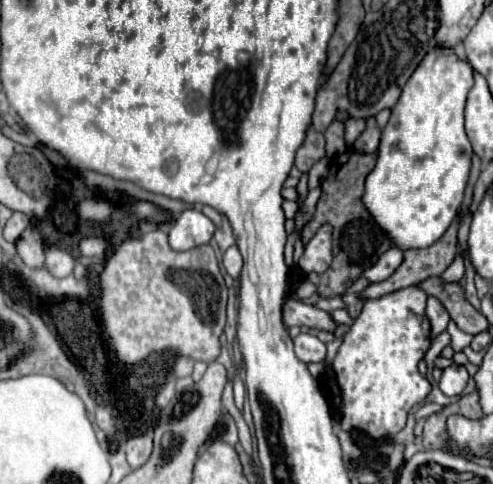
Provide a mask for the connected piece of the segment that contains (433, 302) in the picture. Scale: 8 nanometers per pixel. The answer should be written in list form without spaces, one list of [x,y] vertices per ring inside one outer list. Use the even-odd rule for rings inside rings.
[[[428,297],[426,317],[428,317],[430,327],[432,327],[432,331],[430,331],[430,337],[432,337],[432,339],[434,339],[434,337],[438,337],[438,335],[446,329],[448,321],[450,321],[448,311],[446,311],[446,309],[440,305],[440,301],[438,301],[438,299],[434,299],[434,297]]]

